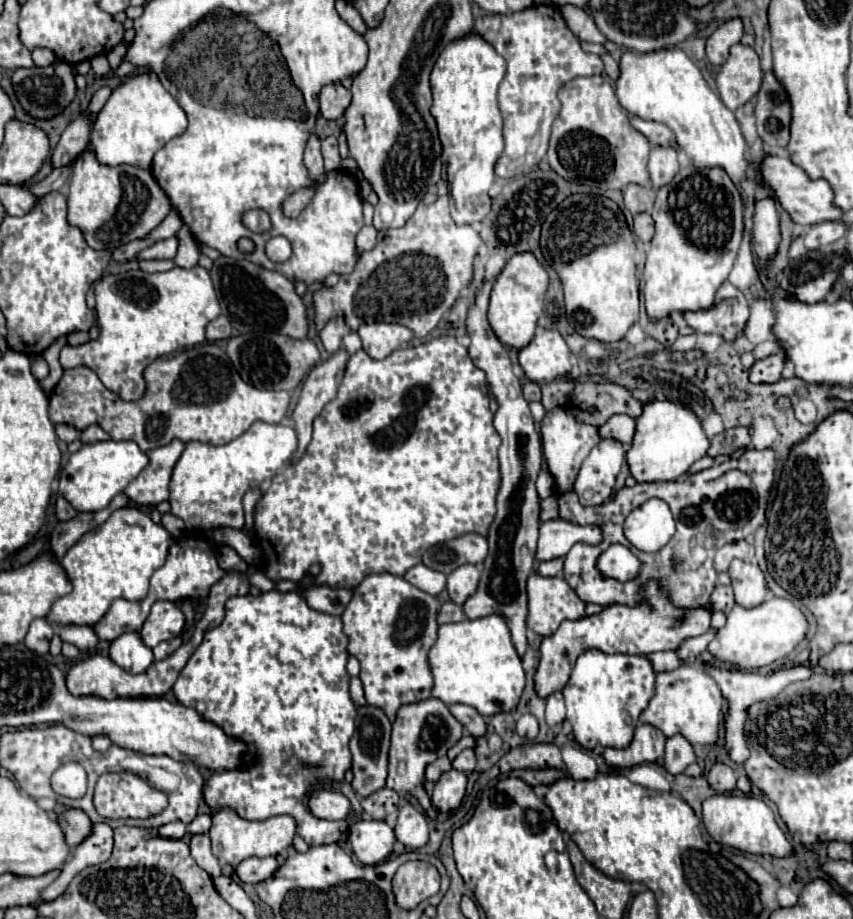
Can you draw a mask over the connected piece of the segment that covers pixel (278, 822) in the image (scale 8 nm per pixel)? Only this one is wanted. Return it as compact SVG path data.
M220 807L216 813L212 813L212 827L208 835L212 839L212 853L218 859L236 867L248 857L274 857L284 853L294 841L296 821L290 815L276 815L264 821L248 821L240 817L234 809Z

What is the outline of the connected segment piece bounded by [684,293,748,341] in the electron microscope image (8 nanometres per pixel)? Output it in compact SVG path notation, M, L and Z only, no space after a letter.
M740 293L738 297L712 305L708 311L684 311L684 319L696 333L718 333L726 341L732 341L736 335L740 335L748 319L748 303Z

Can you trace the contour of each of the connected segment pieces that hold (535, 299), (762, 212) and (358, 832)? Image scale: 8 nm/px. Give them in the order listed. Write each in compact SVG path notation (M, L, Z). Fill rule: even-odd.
M530 251L516 253L512 259L508 259L506 267L500 271L500 275L492 287L490 309L488 309L490 327L504 345L522 349L530 343L530 339L534 337L536 321L542 315L548 283L550 283L550 279L548 279L546 269L538 263L538 259Z
M764 199L754 205L754 227L752 227L752 241L754 251L760 259L760 267L776 253L780 241L780 227L778 227L778 211L774 199Z
M360 821L350 827L350 841L360 863L376 865L390 857L396 837L394 829L384 821Z

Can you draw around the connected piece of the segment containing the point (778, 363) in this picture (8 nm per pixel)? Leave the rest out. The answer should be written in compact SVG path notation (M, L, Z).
M768 355L764 359L758 359L750 367L750 381L752 383L776 383L782 377L782 355Z

